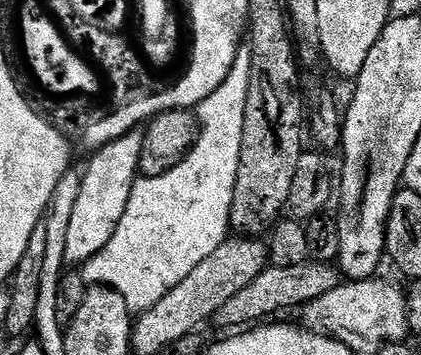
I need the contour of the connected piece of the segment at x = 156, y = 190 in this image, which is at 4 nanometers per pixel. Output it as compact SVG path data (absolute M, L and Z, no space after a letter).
M240 54L225 82L200 102L197 115L199 117L199 140L191 152L173 170L160 176L143 176L135 181L129 202L121 222L116 228L108 245L81 268L81 275L88 285L107 284L115 288L121 298L125 298L125 306L133 314L149 311L173 286L177 286L189 274L193 274L196 266L201 266L217 246L228 239L232 231L231 207L233 206L233 190L237 182L237 170L241 158L241 138L245 126L245 98L249 94L251 81L250 55Z

